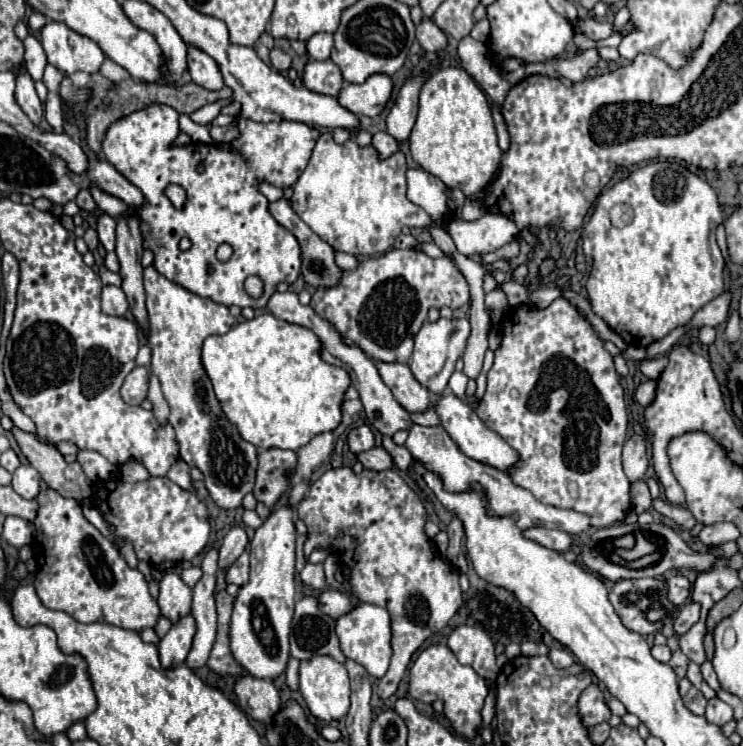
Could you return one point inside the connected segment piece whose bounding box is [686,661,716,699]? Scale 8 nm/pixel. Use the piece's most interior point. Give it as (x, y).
(694, 675)

